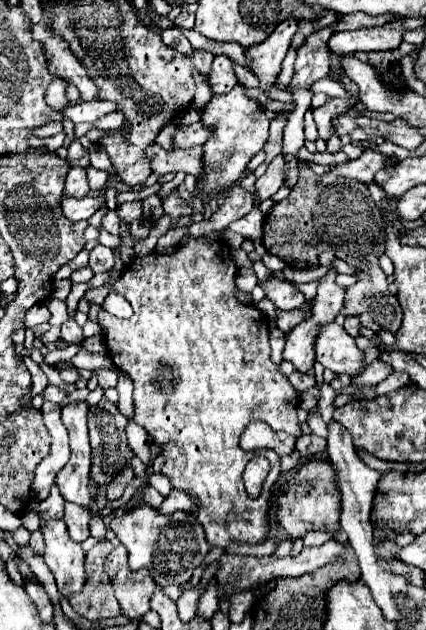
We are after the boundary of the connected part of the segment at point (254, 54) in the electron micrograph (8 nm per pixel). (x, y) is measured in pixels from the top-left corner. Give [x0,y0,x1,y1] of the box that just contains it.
[247,16,299,92]

